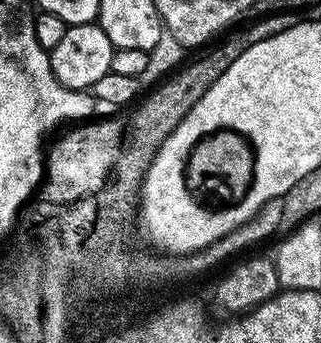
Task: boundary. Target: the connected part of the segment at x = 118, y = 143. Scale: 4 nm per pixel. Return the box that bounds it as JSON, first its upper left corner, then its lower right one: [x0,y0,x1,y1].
[40,119,128,205]

